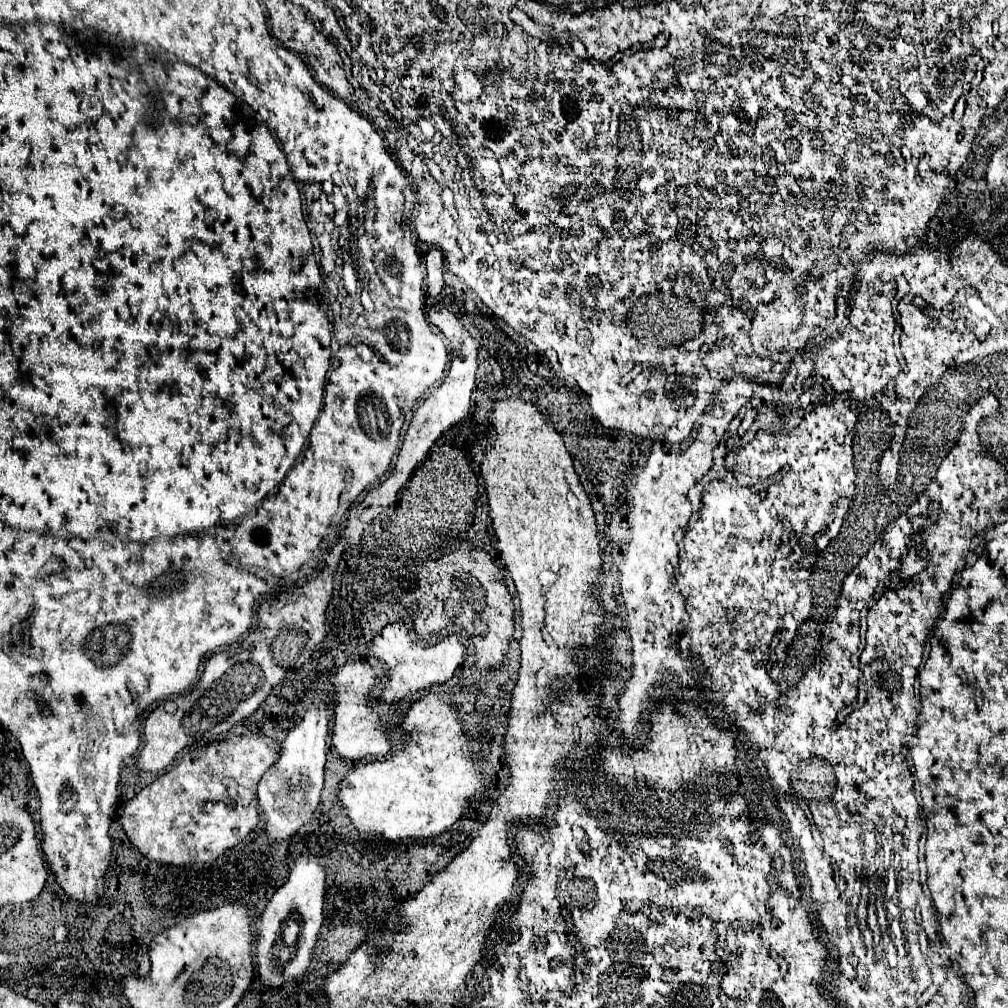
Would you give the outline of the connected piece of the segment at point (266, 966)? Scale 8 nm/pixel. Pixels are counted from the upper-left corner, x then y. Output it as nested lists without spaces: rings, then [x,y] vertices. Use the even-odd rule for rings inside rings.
[[[300,854],[294,860],[294,868],[280,890],[272,896],[262,916],[256,922],[256,962],[258,978],[268,988],[280,988],[284,982],[304,976],[312,948],[318,940],[322,926],[322,908],[326,894],[326,868],[318,854]]]

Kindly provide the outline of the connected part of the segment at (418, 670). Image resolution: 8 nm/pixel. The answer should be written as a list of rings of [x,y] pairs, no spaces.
[[[394,622],[388,624],[380,634],[376,634],[368,654],[378,658],[386,666],[386,680],[380,698],[384,702],[396,702],[426,686],[446,682],[448,678],[452,678],[456,668],[464,662],[466,644],[460,634],[446,634],[436,644],[420,642],[414,638],[412,630],[408,630],[408,624]]]

